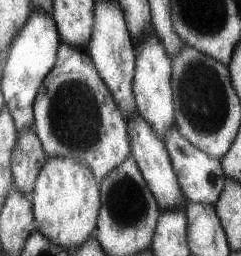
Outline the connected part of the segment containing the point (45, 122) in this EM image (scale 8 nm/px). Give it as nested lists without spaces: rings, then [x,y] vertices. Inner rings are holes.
[[[60,41],[56,62],[40,84],[34,102],[34,134],[50,158],[70,158],[84,164],[96,184],[126,160],[129,144],[126,123],[112,94],[98,76],[84,46],[68,46]]]

